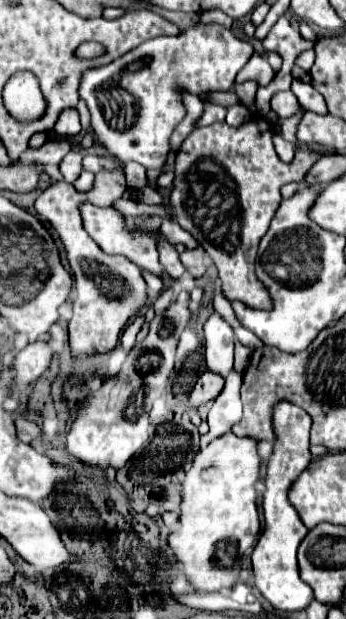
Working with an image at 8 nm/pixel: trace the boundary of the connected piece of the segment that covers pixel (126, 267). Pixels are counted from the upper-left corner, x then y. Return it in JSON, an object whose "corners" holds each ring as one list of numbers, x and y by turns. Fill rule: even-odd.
{"corners":[[101,169,95,175,93,189,87,193,81,193,73,185,61,181,49,185,35,201,35,211,39,213,39,217,47,221,63,241,71,273,75,279,77,297,73,301,73,317,69,321,69,343,73,357,111,351,117,343,119,331,147,303,147,285,141,277,141,269,123,255,103,253,101,247,83,229,81,219,83,203,91,203,97,207,111,207,123,195,125,189,127,183,121,169]]}

